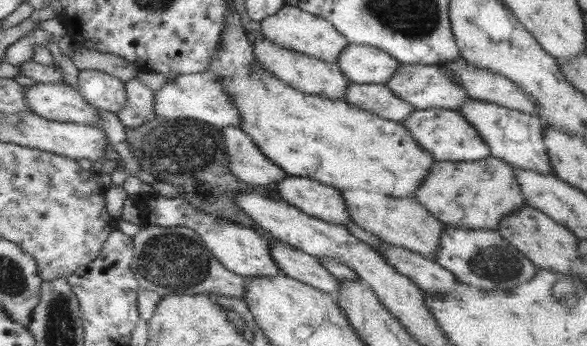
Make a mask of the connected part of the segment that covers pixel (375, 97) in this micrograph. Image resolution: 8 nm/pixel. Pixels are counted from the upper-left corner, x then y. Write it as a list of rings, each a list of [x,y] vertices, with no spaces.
[[[353,82],[347,90],[345,101],[396,122],[407,121],[417,110],[413,104],[396,95],[387,84]]]

